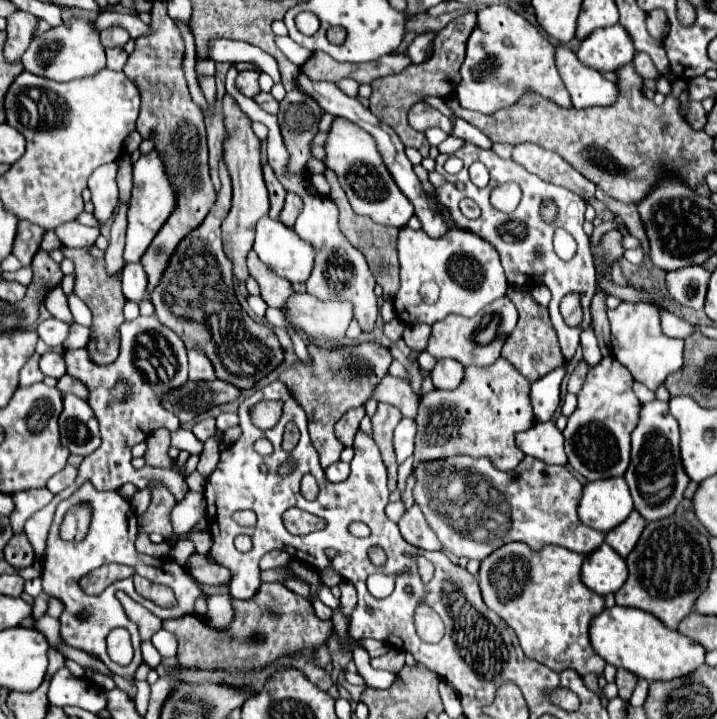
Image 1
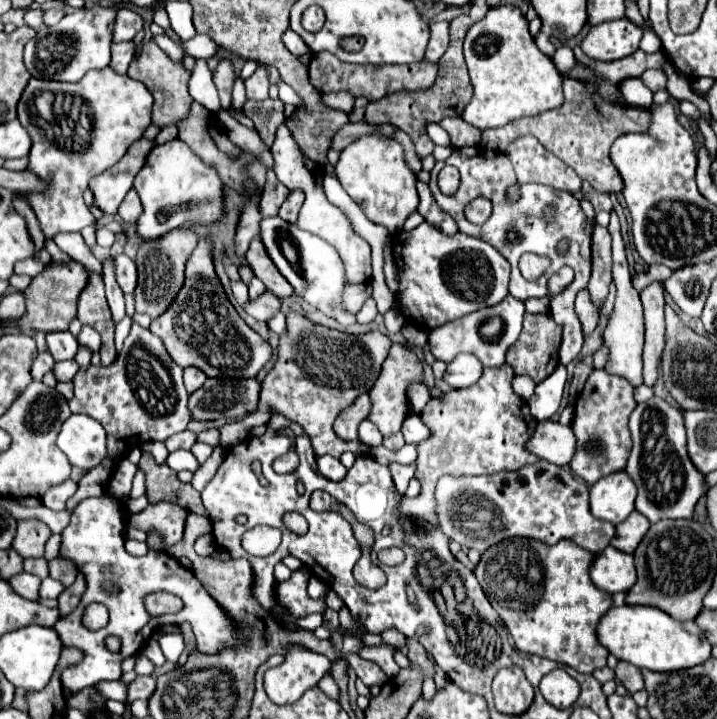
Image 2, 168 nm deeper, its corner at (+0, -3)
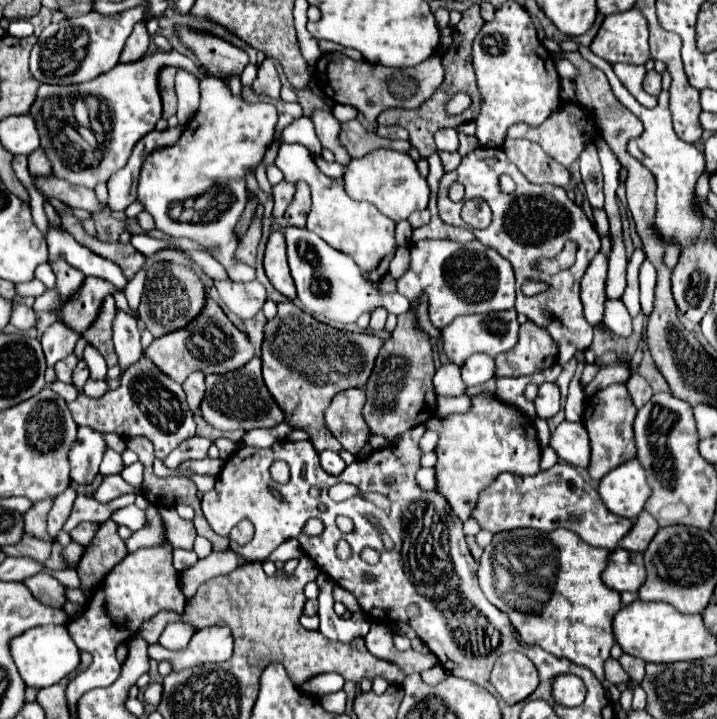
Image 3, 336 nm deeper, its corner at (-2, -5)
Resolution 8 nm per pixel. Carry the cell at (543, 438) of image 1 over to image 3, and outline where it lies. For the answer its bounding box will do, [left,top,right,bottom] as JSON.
[549,422,589,468]

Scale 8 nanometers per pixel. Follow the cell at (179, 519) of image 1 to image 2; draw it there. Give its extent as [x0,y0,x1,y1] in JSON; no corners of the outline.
[131,502,187,552]

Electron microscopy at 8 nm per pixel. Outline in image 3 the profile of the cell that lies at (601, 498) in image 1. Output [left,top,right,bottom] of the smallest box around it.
[599,460,649,520]

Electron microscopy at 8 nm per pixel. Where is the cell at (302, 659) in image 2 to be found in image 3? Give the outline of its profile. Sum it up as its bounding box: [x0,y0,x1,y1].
[301,672,343,696]

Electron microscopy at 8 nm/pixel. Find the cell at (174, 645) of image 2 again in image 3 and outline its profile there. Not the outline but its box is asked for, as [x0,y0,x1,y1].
[159,624,195,652]

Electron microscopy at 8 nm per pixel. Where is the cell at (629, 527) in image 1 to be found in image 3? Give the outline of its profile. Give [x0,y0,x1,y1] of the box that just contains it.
[619,510,659,552]

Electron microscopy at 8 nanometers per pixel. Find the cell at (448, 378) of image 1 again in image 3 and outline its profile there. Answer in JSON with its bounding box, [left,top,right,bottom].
[461,354,495,386]

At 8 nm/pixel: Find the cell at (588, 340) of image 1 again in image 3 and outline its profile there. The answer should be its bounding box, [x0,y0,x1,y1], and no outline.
[581,252,608,326]

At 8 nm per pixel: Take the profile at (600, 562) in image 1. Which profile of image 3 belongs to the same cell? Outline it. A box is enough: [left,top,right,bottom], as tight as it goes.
[601,548,645,592]

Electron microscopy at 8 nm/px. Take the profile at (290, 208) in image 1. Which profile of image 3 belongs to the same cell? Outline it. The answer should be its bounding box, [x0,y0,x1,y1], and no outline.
[285,182,311,228]

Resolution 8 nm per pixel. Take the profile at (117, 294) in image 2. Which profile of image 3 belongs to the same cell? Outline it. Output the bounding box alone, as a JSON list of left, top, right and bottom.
[113,308,143,368]

